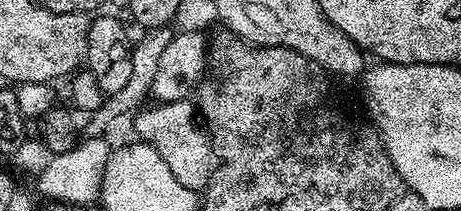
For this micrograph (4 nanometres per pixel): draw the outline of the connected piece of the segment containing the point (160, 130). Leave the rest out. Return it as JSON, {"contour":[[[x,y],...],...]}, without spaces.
{"contour":[[[191,99],[179,100],[178,102],[170,102],[169,104],[153,103],[150,106],[144,106],[135,113],[136,132],[141,141],[150,146],[154,146],[154,150],[158,150],[158,154],[162,154],[162,160],[166,162],[166,166],[170,166],[170,174],[174,174],[174,178],[178,178],[178,182],[182,182],[182,186],[186,186],[186,190],[194,190],[198,194],[203,193],[207,188],[210,178],[212,177],[212,139],[208,136],[208,129],[198,119],[198,108]]]}

